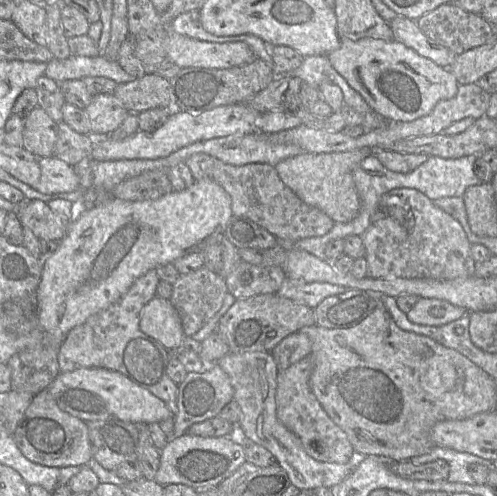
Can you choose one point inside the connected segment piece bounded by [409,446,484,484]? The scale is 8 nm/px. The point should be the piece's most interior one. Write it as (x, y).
(459, 462)

